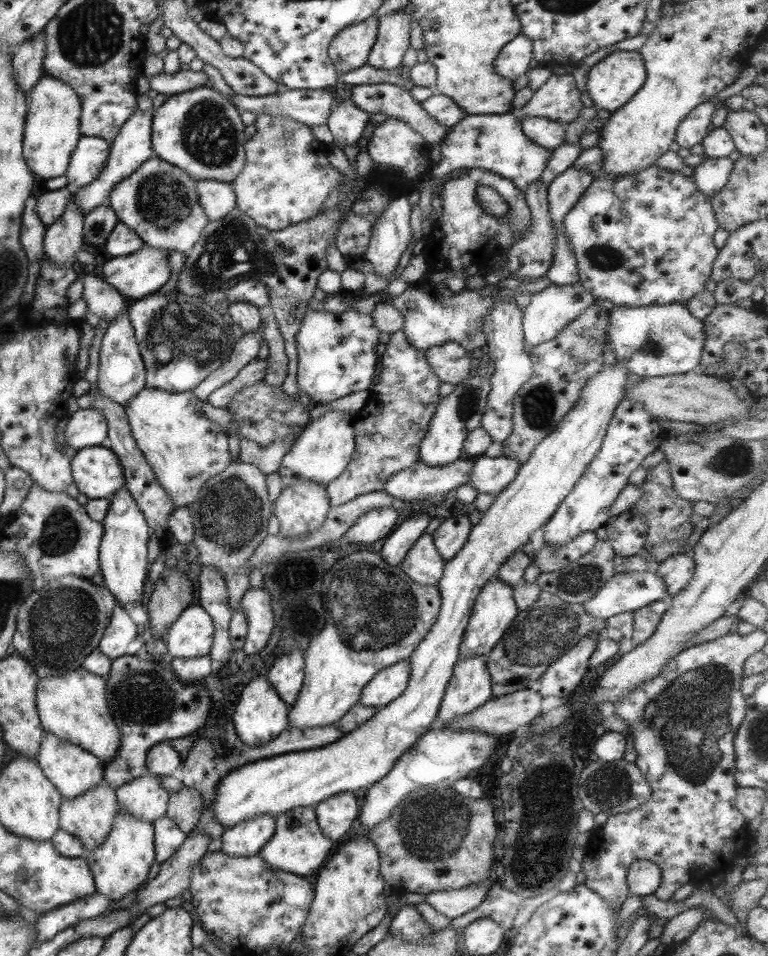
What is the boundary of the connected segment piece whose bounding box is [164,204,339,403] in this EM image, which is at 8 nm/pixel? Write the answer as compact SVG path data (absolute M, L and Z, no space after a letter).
M334 204L328 210L315 215L309 220L298 222L286 229L270 231L266 228L257 226L253 220L243 214L238 208L230 210L223 218L219 220L208 221L202 228L199 240L190 248L189 254L185 257L183 268L175 273L171 272L168 286L164 290L177 292L185 296L203 296L213 291L226 292L232 285L243 281L255 281L263 283L268 290L270 299L269 306L272 308L271 321L277 324L277 329L284 341L284 352L288 360L287 374L281 383L281 391L287 395L287 401L295 403L298 394L296 387L296 374L298 360L296 356L295 335L301 327L301 321L305 313L309 312L307 306L309 299L314 296L317 276L327 268L324 252L325 247L333 242L336 237L336 228L338 227L337 205Z

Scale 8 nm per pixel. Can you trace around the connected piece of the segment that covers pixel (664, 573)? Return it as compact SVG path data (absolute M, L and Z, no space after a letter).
M677 553L654 565L652 569L663 583L666 594L669 597L674 597L689 584L693 567L691 556Z

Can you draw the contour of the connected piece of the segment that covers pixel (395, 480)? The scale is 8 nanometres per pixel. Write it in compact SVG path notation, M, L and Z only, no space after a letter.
M457 459L433 468L418 461L411 468L398 470L390 476L382 490L406 501L421 497L443 497L449 490L468 484L472 468L473 459Z

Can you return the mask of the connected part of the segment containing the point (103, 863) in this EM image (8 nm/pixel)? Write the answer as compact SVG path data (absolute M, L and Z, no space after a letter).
M125 807L117 810L105 842L93 850L93 853L82 856L91 871L96 892L109 900L121 900L125 894L135 892L148 880L147 872L155 861L153 833L151 823L133 819L133 815L125 811Z

